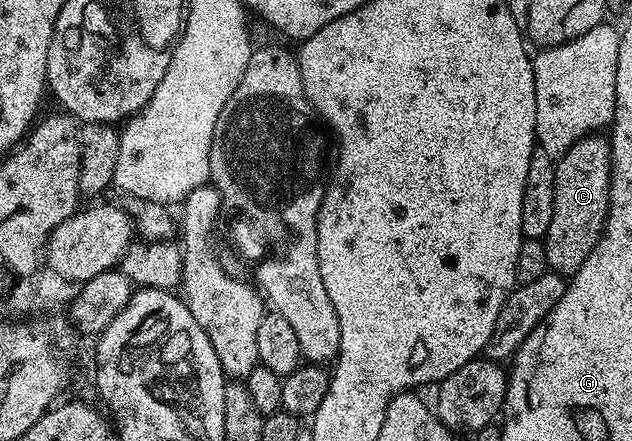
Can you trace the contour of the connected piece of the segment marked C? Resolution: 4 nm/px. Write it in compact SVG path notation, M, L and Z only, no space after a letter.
M589 133L586 137L578 139L563 156L556 161L555 164L555 195L553 196L553 221L549 223L549 232L546 238L542 239L545 248L545 256L547 257L548 267L554 273L564 276L573 276L581 268L581 264L585 264L585 259L589 256L589 252L593 252L593 248L599 243L599 237L603 234L603 229L607 223L607 213L611 205L609 204L609 190L611 188L611 143L606 137L601 137L598 133Z

